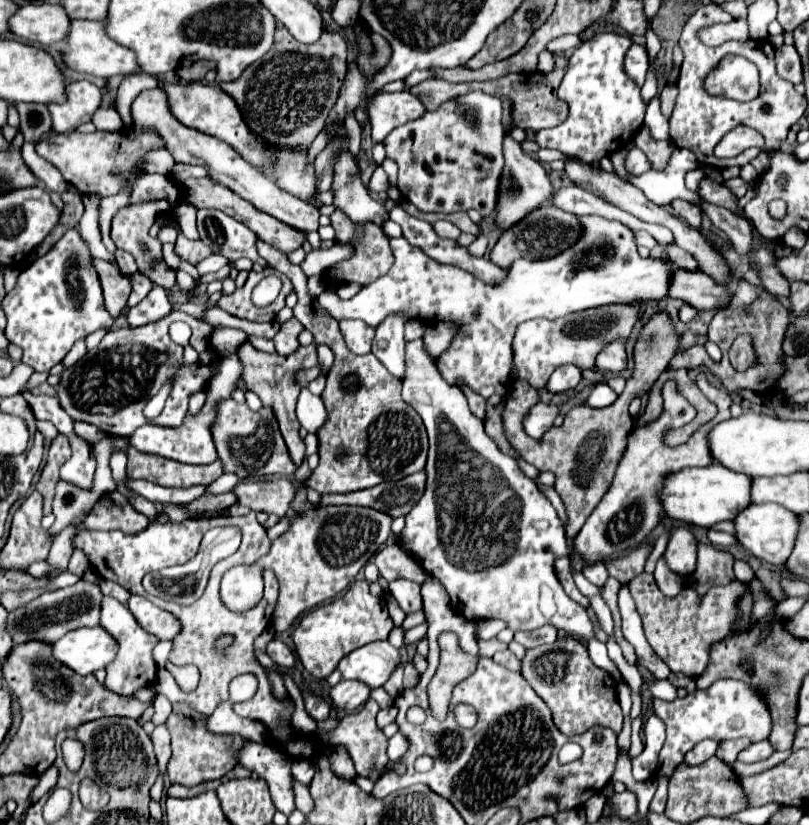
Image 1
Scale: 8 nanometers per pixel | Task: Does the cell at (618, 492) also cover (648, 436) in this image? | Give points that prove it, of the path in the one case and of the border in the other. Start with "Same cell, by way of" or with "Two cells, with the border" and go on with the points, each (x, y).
Same cell, by way of (629, 465)

